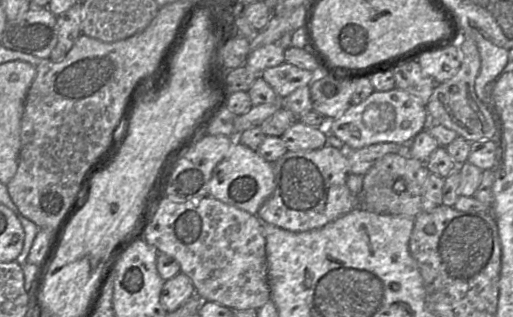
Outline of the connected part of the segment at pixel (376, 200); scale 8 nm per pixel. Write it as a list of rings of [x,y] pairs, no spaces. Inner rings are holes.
[[[390,153],[375,162],[369,171],[363,175],[363,188],[360,196],[360,207],[377,214],[408,216],[415,218],[422,211],[422,195],[425,181],[430,174],[426,162],[412,157],[404,157]],[[397,180],[405,183],[405,190],[395,192],[393,185]]]

